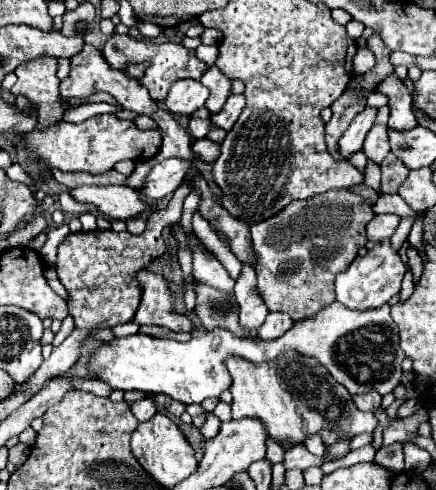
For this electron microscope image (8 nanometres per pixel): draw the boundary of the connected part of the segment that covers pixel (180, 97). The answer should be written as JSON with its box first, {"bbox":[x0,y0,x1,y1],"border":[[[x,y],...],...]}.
{"bbox":[165,79,209,117],"border":[[[181,79],[181,81],[175,81],[173,87],[169,89],[165,105],[171,113],[187,117],[193,111],[197,111],[199,107],[203,107],[207,97],[209,97],[209,91],[207,87],[203,87],[201,81]]]}

